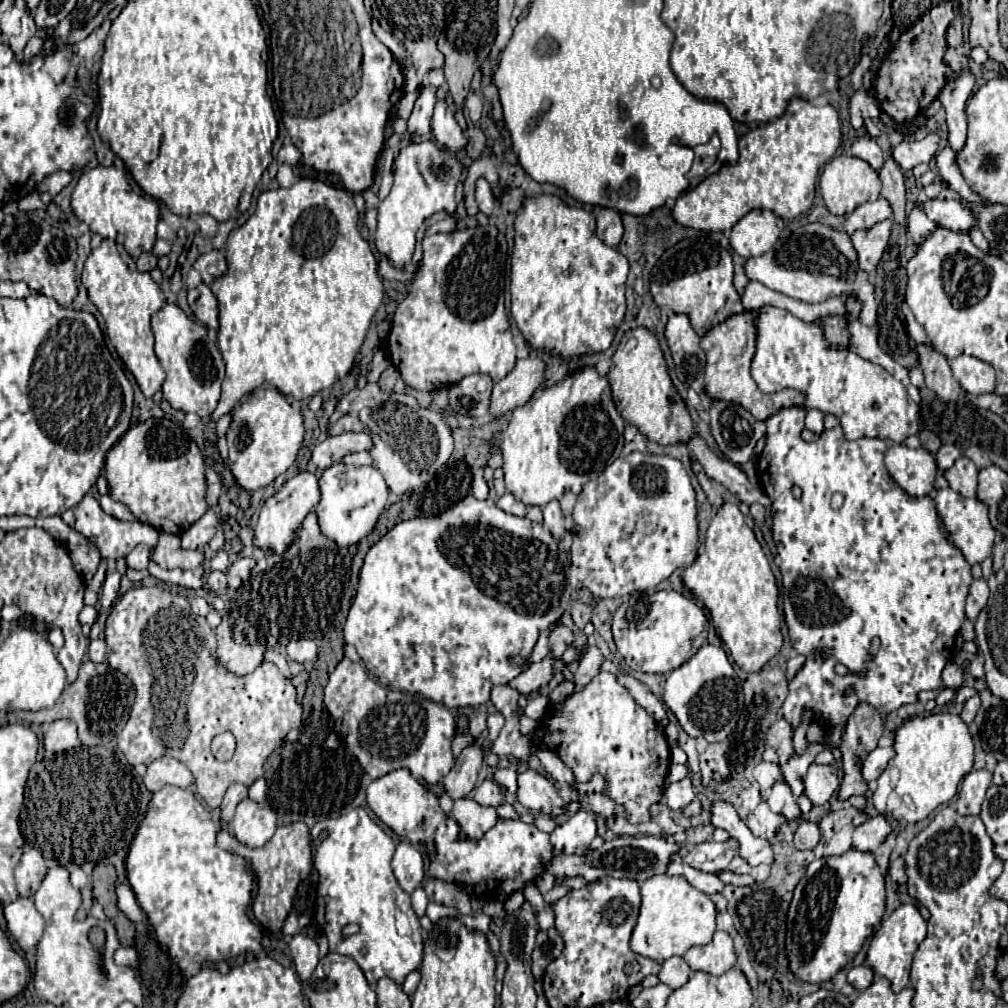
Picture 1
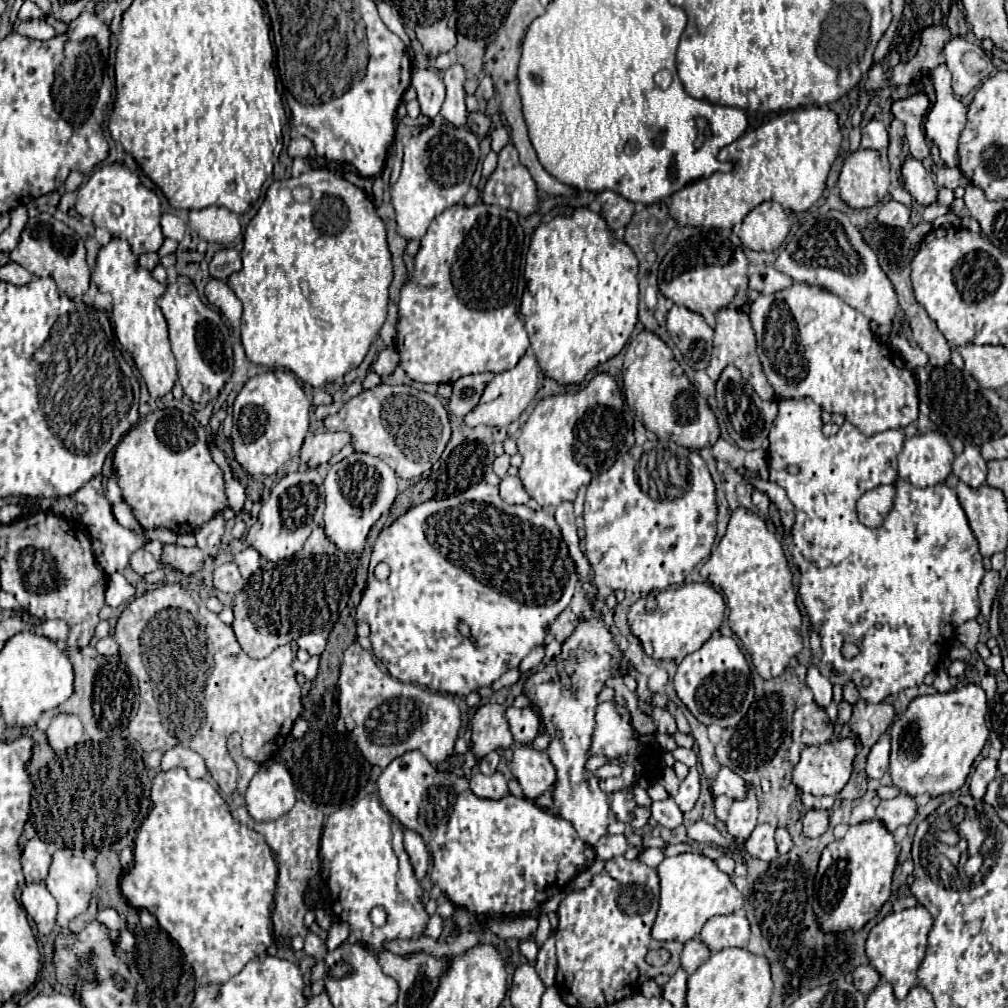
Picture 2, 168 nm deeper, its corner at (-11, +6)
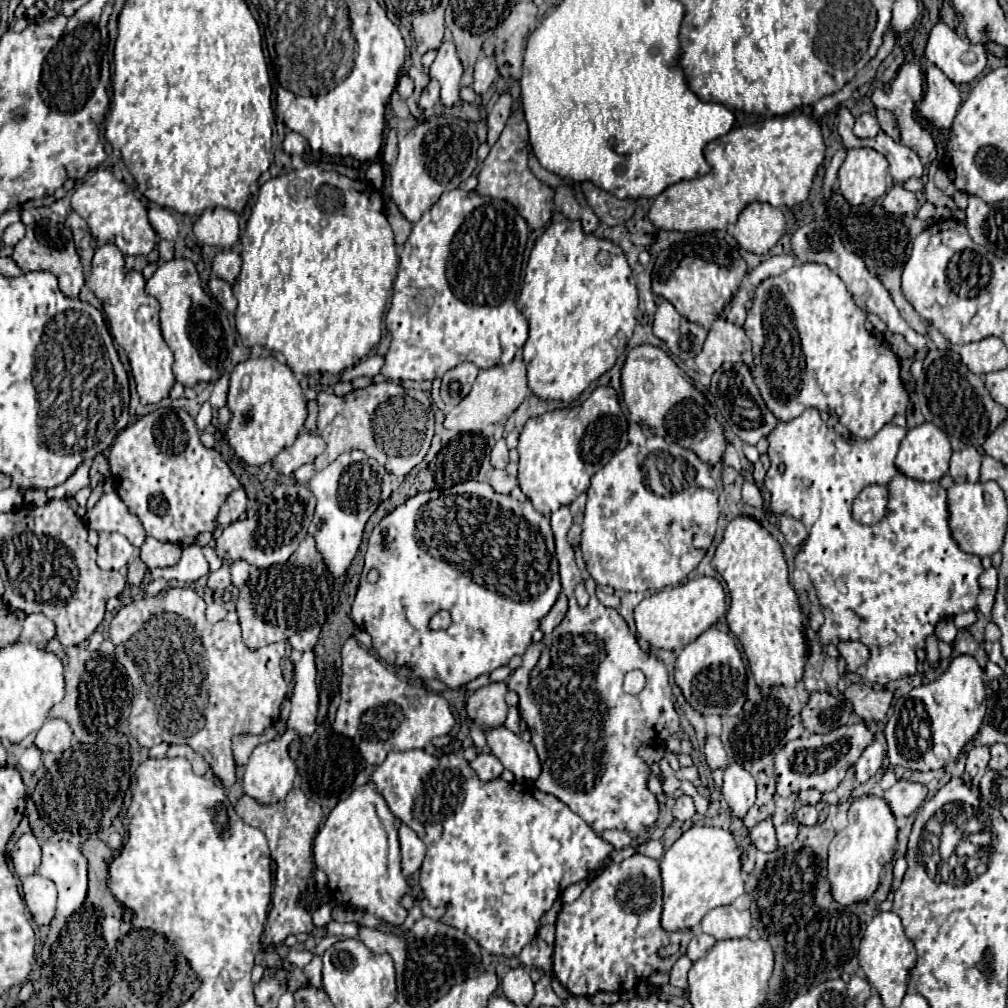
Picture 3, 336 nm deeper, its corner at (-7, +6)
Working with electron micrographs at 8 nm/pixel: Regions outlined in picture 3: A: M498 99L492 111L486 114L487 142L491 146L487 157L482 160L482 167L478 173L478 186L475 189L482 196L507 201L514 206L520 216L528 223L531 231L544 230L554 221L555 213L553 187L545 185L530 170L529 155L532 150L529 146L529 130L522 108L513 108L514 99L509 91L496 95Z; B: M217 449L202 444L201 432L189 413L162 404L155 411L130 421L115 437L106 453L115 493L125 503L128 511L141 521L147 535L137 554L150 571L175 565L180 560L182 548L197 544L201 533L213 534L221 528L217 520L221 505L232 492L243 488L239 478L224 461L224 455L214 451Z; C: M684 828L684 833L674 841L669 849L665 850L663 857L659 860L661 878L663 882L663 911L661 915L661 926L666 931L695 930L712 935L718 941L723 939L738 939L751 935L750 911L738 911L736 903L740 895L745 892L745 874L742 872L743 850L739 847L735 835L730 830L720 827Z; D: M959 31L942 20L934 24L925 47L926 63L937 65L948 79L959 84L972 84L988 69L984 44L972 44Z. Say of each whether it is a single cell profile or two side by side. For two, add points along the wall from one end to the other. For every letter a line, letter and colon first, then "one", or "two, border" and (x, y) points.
A: two, border (513, 108), (501, 133), (491, 146)
B: two, border (147, 536), (152, 536), (162, 542), (177, 544), (181, 548)
C: two, border (735, 904), (731, 903), (712, 908), (701, 919), (698, 930)
D: one

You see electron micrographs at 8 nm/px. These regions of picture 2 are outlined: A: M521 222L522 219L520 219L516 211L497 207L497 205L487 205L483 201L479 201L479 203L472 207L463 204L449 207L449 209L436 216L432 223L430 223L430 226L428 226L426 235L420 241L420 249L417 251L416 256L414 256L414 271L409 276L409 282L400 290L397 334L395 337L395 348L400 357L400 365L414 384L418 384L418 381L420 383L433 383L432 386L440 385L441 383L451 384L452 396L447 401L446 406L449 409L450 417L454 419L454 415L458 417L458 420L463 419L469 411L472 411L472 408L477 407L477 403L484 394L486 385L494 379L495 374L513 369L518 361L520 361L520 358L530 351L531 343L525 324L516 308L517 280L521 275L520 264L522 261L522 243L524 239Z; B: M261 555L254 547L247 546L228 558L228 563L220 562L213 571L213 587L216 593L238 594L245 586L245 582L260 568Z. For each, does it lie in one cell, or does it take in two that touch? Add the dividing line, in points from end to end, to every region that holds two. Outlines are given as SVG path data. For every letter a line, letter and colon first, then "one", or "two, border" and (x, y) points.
A: two, border (494, 374), (488, 371), (465, 374), (450, 383)
B: two, border (232, 558), (241, 576), (246, 580)

